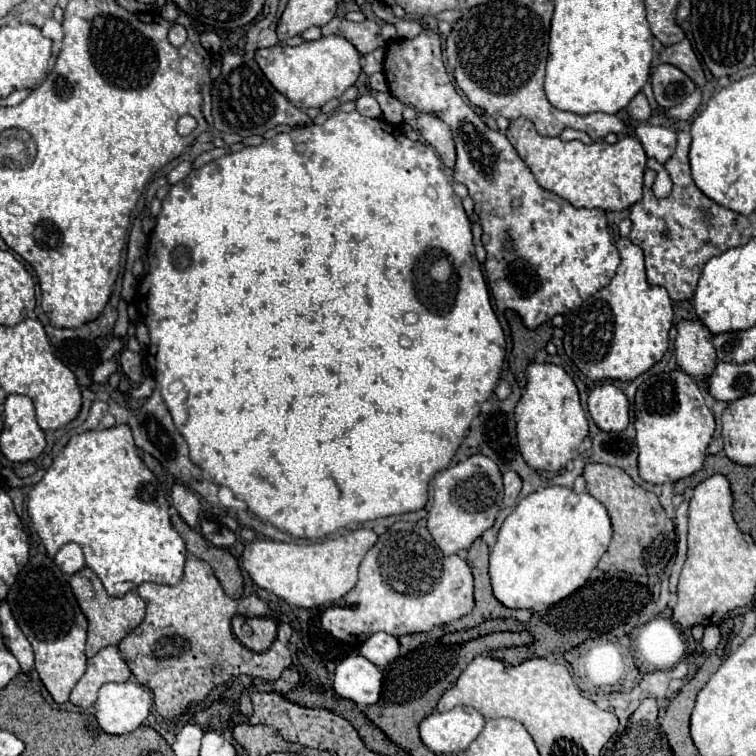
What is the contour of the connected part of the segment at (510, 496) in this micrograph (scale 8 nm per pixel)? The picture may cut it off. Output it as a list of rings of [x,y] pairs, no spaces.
[[[506,472],[504,474],[504,506],[514,506],[518,494],[522,488],[522,480],[516,472]]]

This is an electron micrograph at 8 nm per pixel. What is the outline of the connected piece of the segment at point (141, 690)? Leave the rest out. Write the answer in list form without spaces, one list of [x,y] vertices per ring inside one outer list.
[[[138,682],[104,684],[98,692],[96,720],[108,734],[134,732],[150,714],[152,692]]]

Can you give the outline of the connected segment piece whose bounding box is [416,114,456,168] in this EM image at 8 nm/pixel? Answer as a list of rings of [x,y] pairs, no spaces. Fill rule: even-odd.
[[[420,114],[416,128],[422,134],[422,138],[436,148],[444,166],[454,168],[456,150],[454,150],[454,140],[452,140],[450,128],[440,118],[436,118],[432,114]]]

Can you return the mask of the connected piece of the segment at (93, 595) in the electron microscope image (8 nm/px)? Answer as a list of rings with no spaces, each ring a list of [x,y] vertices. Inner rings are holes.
[[[82,568],[80,572],[76,572],[70,578],[70,586],[72,586],[72,592],[74,592],[86,620],[88,620],[88,642],[86,642],[86,656],[88,658],[92,658],[98,650],[102,650],[102,648],[106,648],[110,644],[118,644],[144,618],[146,604],[136,592],[128,592],[122,598],[108,596],[102,582],[98,580],[98,576],[90,568]]]

